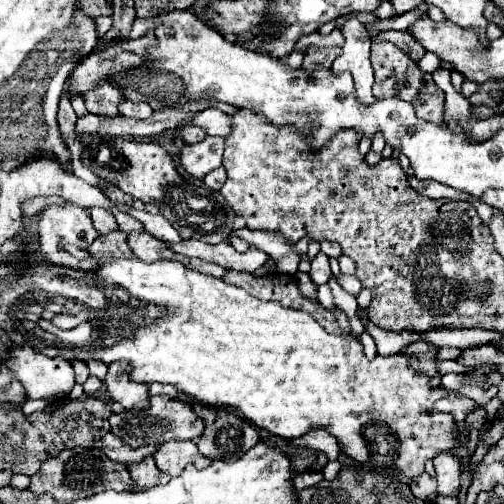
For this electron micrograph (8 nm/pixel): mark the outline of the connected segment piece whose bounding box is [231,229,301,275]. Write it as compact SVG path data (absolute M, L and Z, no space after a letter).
M239 229L239 231L233 231L231 237L233 235L245 239L253 247L257 247L257 249L265 251L269 257L273 257L273 261L277 261L277 267L281 269L281 273L287 273L287 275L297 273L301 255L295 251L295 243L287 243L285 237L281 237L281 233L265 233L259 229L257 231Z

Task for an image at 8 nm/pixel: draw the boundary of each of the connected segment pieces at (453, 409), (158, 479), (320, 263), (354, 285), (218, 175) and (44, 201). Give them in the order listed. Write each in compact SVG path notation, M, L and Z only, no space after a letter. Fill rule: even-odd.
M451 391L449 397L437 401L437 407L435 407L435 409L437 409L437 411L445 411L445 413L453 413L453 417L455 417L455 421L457 421L457 427L463 429L463 427L465 427L465 417L467 417L467 413L469 413L473 407L475 407L475 401L463 397L461 393L453 393L453 391Z
M145 457L145 459L139 461L139 463L127 465L127 471L131 473L131 477L133 477L135 485L139 485L139 489L163 485L163 483L167 483L167 481L171 479L167 473L163 473L163 471L157 469L153 457Z
M319 253L313 261L311 261L311 271L309 271L309 275L311 275L311 281L315 283L315 285L323 285L323 283L327 283L333 275L331 275L331 267L329 267L329 257L325 255L325 253Z
M339 273L337 277L335 277L335 281L347 291L347 293L351 293L351 295L357 295L359 291L361 291L361 281L355 277L355 275L345 275L345 273Z
M219 167L219 169L215 169L215 171L211 171L203 181L205 181L205 185L209 187L209 189L213 189L213 191L219 191L221 189L221 185L225 183L225 179L227 179L227 175L225 175L225 169L223 167Z
M33 197L23 203L23 213L25 215L39 215L45 207L61 205L61 203L65 203L61 197Z

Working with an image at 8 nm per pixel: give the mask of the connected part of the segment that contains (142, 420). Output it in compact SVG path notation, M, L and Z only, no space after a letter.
M155 395L151 397L151 405L147 409L137 409L137 411L121 411L113 413L109 417L111 423L111 433L117 435L123 443L131 447L143 447L143 445L161 445L171 439L177 441L187 441L187 439L197 439L201 437L205 423L197 413L193 413L191 403L181 401L181 399L169 399L167 395Z

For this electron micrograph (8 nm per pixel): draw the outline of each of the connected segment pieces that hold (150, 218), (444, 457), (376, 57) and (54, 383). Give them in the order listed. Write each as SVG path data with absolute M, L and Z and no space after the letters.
M117 203L117 207L119 207L121 211L125 211L125 213L131 213L135 219L139 219L153 237L163 239L163 241L169 241L169 243L179 243L179 241L181 241L179 233L173 229L173 225L171 225L161 213L151 215L151 213L147 213L147 211L137 211L137 209L131 209L131 207L121 205L121 203Z
M441 453L433 459L433 463L437 471L437 483L439 483L437 493L457 497L461 487L461 461L451 453Z
M373 43L371 63L375 69L375 85L373 85L375 97L401 97L403 101L409 101L411 105L415 105L415 111L423 121L433 121L433 125L441 125L445 95L435 85L433 77L429 73L423 73L419 65L411 61L411 57L405 51L401 51L393 43Z
M11 345L9 347L9 369L13 375L17 375L17 381L23 385L27 399L63 399L73 389L73 367L71 361L63 357L47 357L43 353L33 351L31 345Z

